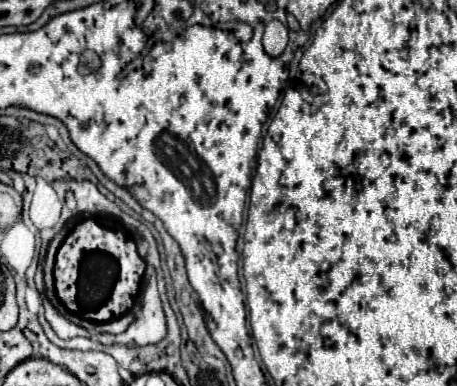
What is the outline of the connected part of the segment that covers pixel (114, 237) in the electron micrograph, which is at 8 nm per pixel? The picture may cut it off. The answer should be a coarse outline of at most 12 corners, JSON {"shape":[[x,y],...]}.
{"shape":[[90,217],[56,253],[74,315],[114,321],[146,263],[122,225]]}

